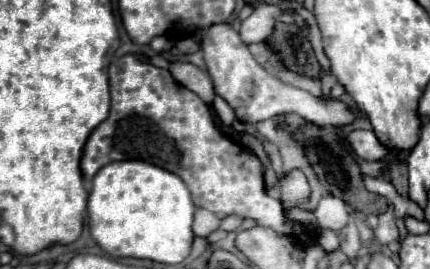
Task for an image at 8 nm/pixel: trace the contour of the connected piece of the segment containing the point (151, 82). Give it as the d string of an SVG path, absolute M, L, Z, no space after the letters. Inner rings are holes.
M123 55L109 65L111 111L109 117L89 135L81 173L89 187L93 175L111 161L141 159L163 167L183 179L189 187L195 207L213 211L217 217L237 215L255 219L285 237L305 241L309 233L285 219L283 205L265 195L263 165L255 153L235 145L213 121L211 109L189 89L179 85L167 69L141 63L135 55Z

